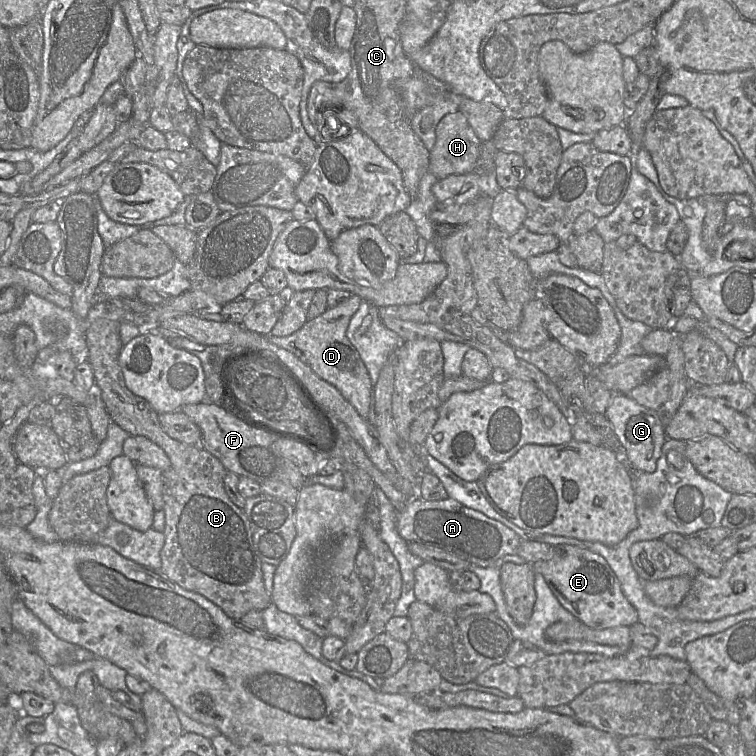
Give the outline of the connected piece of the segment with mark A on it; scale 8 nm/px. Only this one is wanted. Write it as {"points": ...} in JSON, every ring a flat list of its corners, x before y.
{"points":[[420,497,409,499,405,507,397,512,396,526,400,536,408,542,417,542,443,549,468,561,472,565,480,567,498,566,498,561,504,556,517,555,519,546,523,541,515,531,503,523,489,518,478,510,466,507,449,497,437,501,424,500]]}

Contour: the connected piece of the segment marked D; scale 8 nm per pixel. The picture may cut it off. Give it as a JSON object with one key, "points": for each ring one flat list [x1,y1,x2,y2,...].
{"points":[[354,294,344,302,327,310,314,319,308,320,298,331,289,336,265,335,268,340,295,354,323,380,335,386,342,396,367,419,370,408,371,378,358,351,349,341,346,331,349,322,358,310,362,299]]}

